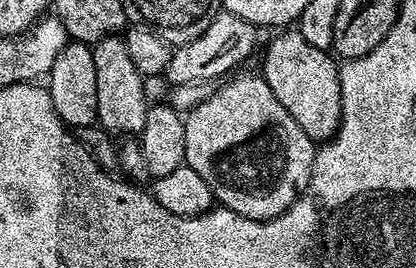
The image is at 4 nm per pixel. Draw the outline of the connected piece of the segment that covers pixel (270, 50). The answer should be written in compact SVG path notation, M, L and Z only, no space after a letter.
M298 31L276 33L279 34L263 53L261 76L269 83L269 91L273 91L277 103L297 119L297 127L301 127L311 141L326 143L338 133L341 124L340 66L335 65L336 58L328 50L305 43Z

